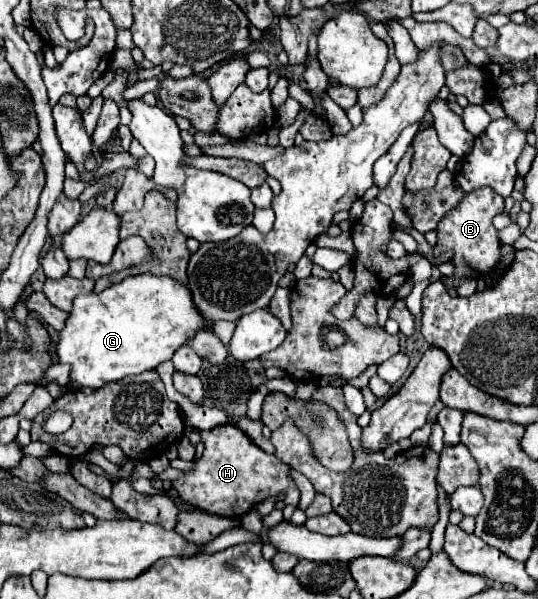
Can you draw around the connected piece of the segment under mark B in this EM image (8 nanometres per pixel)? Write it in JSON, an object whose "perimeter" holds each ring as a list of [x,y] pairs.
{"perimeter":[[[483,186],[481,190],[473,190],[467,192],[465,198],[453,208],[449,210],[449,214],[445,214],[445,218],[441,218],[441,222],[437,224],[437,248],[443,250],[453,250],[453,262],[455,262],[455,272],[453,276],[445,278],[447,284],[451,284],[455,288],[457,282],[461,282],[461,276],[479,276],[483,272],[489,272],[495,268],[495,264],[499,262],[499,238],[497,238],[497,230],[493,228],[491,220],[503,212],[503,198],[489,186]]]}

